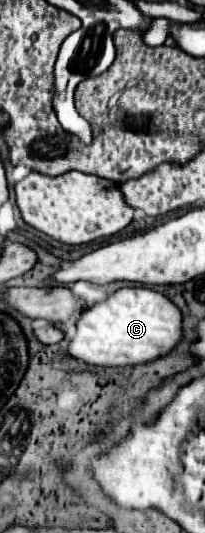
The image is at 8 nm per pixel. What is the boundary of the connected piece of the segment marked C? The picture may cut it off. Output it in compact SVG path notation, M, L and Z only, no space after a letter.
M120 287L108 299L88 305L76 317L76 333L68 343L68 353L90 365L132 365L146 363L168 353L182 331L182 315L176 305L148 287Z

